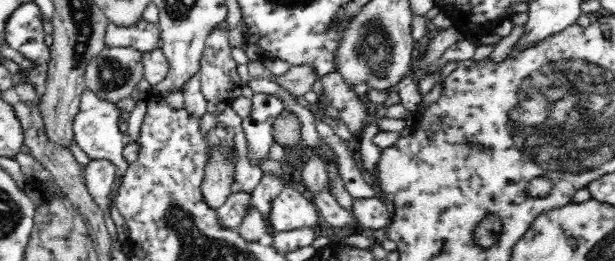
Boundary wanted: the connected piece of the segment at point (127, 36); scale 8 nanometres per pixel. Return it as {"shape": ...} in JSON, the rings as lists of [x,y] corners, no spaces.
{"shape":[[[139,18],[136,24],[117,25],[107,24],[104,44],[109,47],[132,47],[137,51],[146,52],[161,48],[160,29],[156,23]]]}

